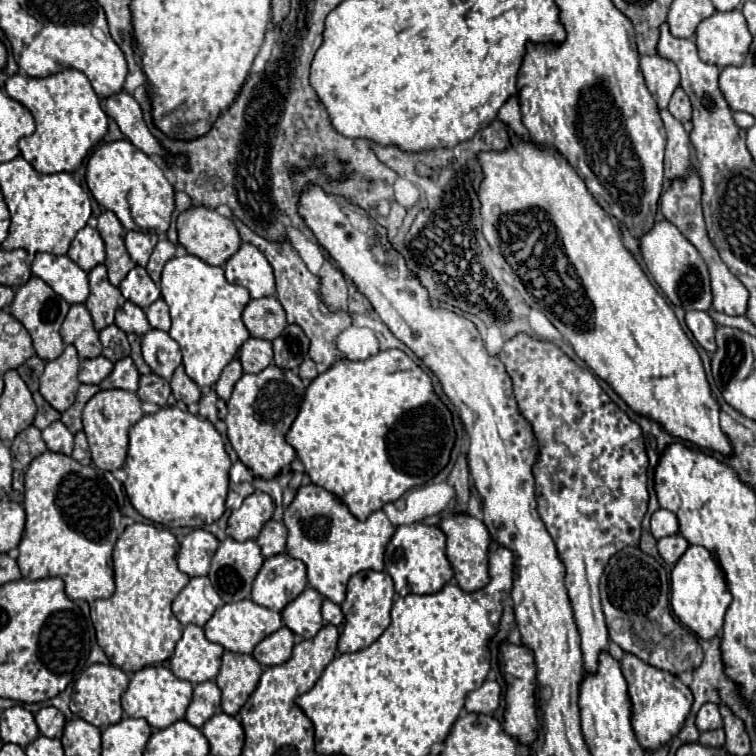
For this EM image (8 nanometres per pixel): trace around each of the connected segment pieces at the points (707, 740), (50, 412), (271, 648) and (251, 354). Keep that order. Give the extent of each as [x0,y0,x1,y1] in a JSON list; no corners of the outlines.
[[699,728,725,748],[33,392,61,430],[253,626,295,666],[239,338,273,372]]

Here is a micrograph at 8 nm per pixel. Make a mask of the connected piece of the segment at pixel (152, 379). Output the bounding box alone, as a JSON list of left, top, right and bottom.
[137,372,171,406]

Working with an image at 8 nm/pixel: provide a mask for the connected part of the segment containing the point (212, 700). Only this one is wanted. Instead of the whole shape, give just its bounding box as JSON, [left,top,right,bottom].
[185,680,221,728]

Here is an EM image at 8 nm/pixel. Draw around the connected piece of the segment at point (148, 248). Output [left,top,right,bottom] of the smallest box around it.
[125,232,157,266]

